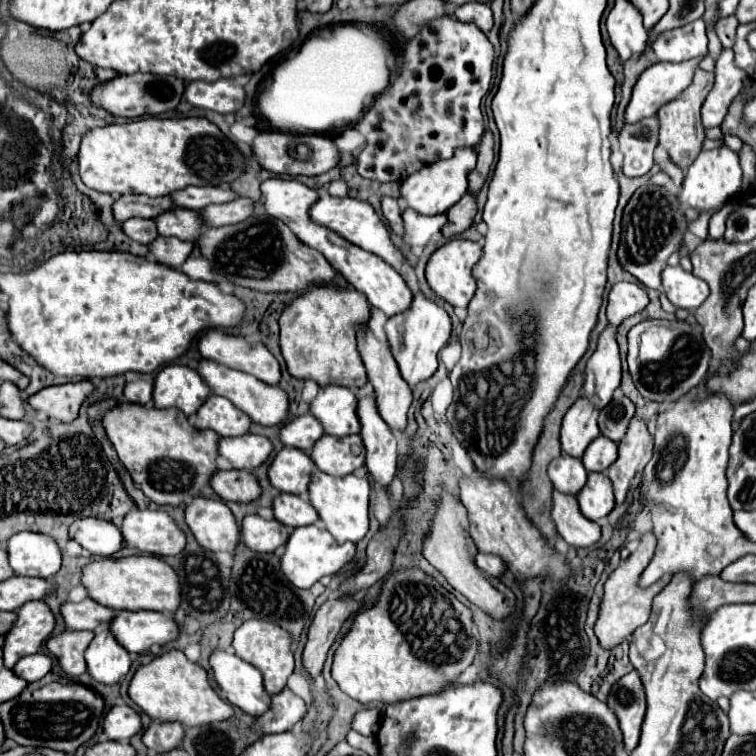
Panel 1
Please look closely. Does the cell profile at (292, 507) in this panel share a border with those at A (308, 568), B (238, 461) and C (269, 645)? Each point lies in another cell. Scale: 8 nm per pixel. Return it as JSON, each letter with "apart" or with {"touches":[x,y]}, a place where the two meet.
{"A":{"touches":[305,525]},"B":"apart","C":"apart"}

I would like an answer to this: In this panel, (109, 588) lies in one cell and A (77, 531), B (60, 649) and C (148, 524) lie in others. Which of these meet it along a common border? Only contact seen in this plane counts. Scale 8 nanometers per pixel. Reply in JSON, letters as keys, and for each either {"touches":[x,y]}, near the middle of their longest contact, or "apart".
{"A":{"touches":[103,556]},"B":"apart","C":{"touches":[153,555]}}

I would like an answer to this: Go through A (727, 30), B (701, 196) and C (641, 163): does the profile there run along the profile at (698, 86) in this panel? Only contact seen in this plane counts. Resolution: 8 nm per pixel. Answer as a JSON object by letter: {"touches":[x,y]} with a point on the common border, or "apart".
{"A":"apart","B":{"touches":[694,160]},"C":{"touches":[658,130]}}

